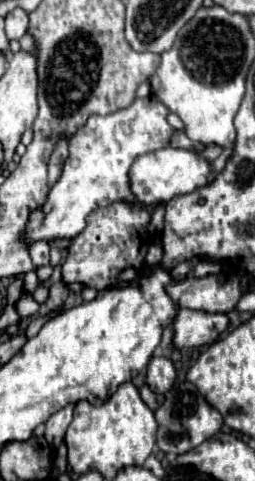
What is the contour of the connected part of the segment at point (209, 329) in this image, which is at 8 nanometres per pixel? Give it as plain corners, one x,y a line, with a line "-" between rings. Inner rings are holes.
180,309
174,321
174,347
190,349
210,345
226,331
230,319
224,313
206,313
194,309

